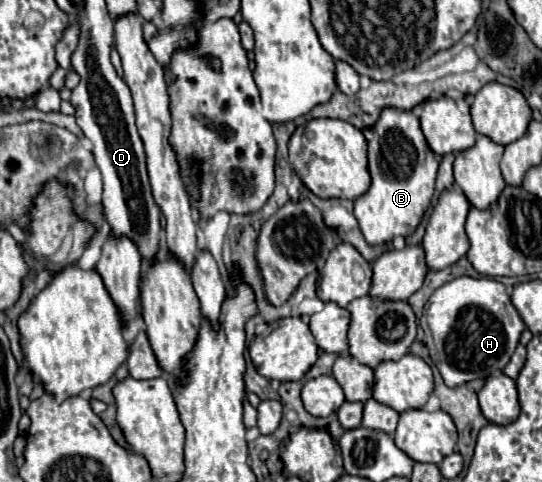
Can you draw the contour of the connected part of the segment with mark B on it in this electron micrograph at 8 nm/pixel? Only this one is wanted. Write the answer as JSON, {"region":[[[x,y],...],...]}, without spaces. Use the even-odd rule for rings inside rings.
{"region":[[[385,109],[377,125],[373,127],[373,133],[379,139],[379,155],[369,163],[373,183],[367,193],[355,199],[353,213],[359,221],[359,229],[367,245],[385,245],[399,235],[413,235],[413,231],[417,229],[435,191],[439,159],[427,147],[419,119],[413,115],[413,111]]]}

